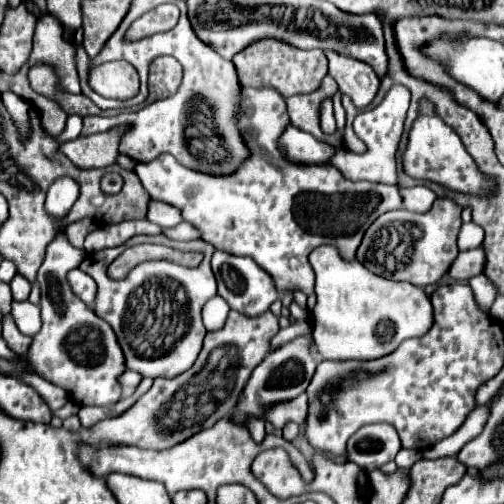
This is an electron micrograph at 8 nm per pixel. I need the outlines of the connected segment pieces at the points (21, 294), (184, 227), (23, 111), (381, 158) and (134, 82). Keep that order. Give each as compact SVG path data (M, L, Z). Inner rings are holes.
M15 275L15 279L11 281L11 291L13 291L13 301L25 301L29 297L31 283L25 277Z
M187 221L181 223L181 225L177 225L177 227L173 227L173 229L165 229L165 235L167 235L169 239L177 239L177 241L201 239L201 237L199 237L199 229L195 229L193 225L187 225Z
M5 91L1 97L3 97L3 103L5 103L7 111L13 115L19 131L27 133L27 127L29 127L29 123L27 123L27 109L29 109L29 105L19 95L15 95L11 91Z
M393 85L377 107L361 111L353 121L353 129L361 134L367 150L363 155L355 155L351 151L339 151L329 163L333 163L351 181L375 181L375 183L397 185L399 175L397 175L395 153L397 153L399 141L403 135L403 123L405 123L405 115L409 109L409 97L411 95L403 85Z
M111 61L91 69L89 85L103 97L129 99L139 91L139 75L127 61Z

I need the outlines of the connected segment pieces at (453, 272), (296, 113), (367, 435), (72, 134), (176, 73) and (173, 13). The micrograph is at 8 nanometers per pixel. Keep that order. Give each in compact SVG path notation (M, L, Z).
M483 245L475 247L475 249L459 251L455 263L449 269L449 275L457 281L467 281L469 277L475 277L475 275L483 273L483 261L485 261Z
M327 75L317 91L307 93L307 95L291 95L291 97L287 97L287 109L289 109L289 115L291 115L291 123L295 127L299 127L301 131L311 133L313 137L317 137L321 141L327 141L331 145L341 145L343 137L339 133L333 133L333 135L327 137L319 129L319 107L321 107L321 103L325 99L333 99L335 93L337 93L335 79L331 79Z
M373 423L361 427L347 441L347 459L357 463L365 473L379 469L399 453L401 443L397 431L389 423Z
M71 115L69 119L67 119L67 125L65 125L65 131L57 137L61 143L63 141L69 141L69 139L77 139L79 135L81 135L81 117L79 115Z
M157 57L151 63L151 71L149 71L149 95L142 104L131 110L138 110L163 97L171 97L177 91L179 81L181 81L181 65L173 57Z
M159 5L153 11L145 13L143 17L139 17L127 31L127 39L137 41L155 33L163 33L169 31L177 25L179 19L179 9L177 5Z

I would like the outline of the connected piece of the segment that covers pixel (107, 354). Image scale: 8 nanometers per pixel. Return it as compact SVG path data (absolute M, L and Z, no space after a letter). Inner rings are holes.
M59 233L47 247L45 261L37 275L41 285L43 327L33 337L27 359L37 367L43 379L63 387L75 403L107 407L121 397L119 377L125 371L125 357L111 325L107 325L107 321L97 317L91 307L79 301L67 283L67 273L77 267L83 257L85 251L75 249L63 233Z

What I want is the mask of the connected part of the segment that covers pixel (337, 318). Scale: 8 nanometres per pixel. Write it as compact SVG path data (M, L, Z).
M321 245L309 255L315 271L317 305L313 309L313 343L321 359L371 361L393 353L399 343L425 335L433 325L433 307L421 287L383 279L359 261L347 261L335 245Z

